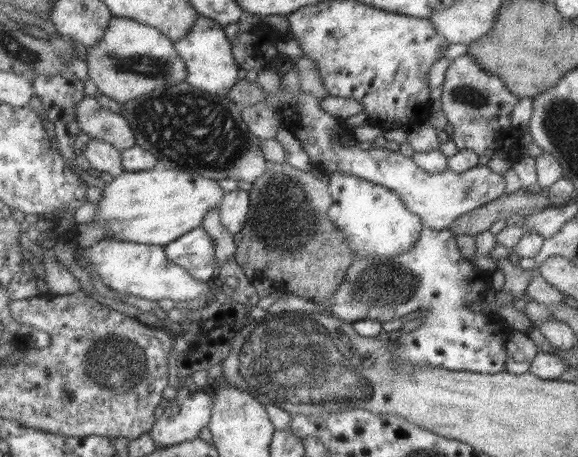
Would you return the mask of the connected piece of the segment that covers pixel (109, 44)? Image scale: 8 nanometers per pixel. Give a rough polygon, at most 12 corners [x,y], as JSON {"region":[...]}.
{"region":[[115,16],[85,47],[87,76],[117,103],[183,82],[170,38]]}

